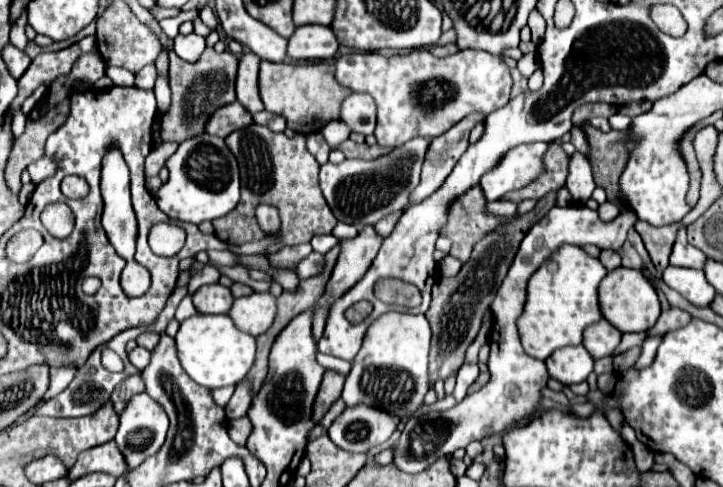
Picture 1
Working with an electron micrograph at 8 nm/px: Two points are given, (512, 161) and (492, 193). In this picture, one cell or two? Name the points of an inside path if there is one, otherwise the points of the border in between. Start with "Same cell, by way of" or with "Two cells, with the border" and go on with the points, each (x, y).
Same cell, by way of (498, 177)

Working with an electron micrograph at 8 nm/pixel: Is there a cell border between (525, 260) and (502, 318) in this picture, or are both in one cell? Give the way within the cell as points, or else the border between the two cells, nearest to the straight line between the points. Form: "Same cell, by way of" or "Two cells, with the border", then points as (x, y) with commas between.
Same cell, by way of (517, 289)

